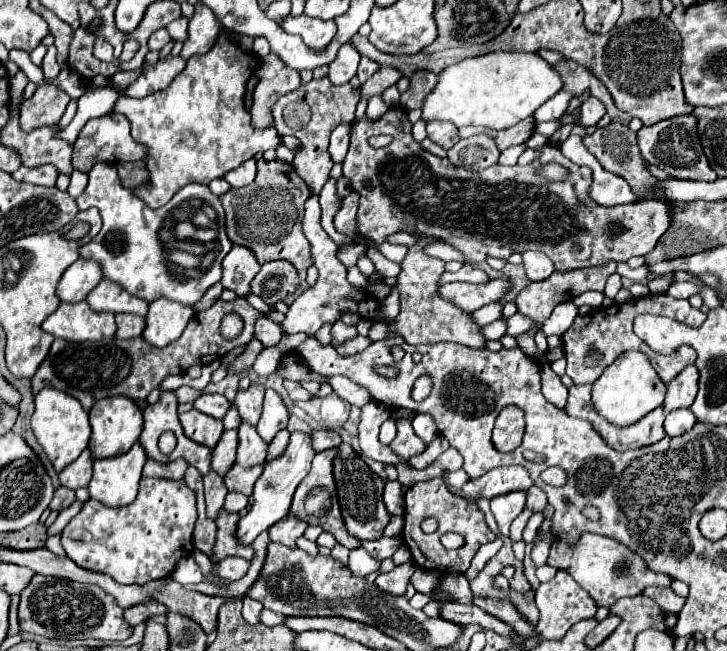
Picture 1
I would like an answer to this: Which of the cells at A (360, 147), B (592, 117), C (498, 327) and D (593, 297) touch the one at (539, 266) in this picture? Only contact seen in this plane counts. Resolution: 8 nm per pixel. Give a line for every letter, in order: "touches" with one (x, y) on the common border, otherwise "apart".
A: touches (544, 254)
B: apart
C: apart
D: apart

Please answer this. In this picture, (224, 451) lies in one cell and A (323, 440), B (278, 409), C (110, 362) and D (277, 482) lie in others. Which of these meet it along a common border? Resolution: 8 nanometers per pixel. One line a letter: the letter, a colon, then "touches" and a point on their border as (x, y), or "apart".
A: apart
B: apart
C: apart
D: apart

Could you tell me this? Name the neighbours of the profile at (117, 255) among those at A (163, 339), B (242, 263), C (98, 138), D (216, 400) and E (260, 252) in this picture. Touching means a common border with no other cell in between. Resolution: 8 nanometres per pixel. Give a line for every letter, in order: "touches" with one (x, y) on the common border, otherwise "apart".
A: touches (171, 300)
B: touches (222, 267)
C: touches (99, 162)
D: apart
E: touches (223, 210)

